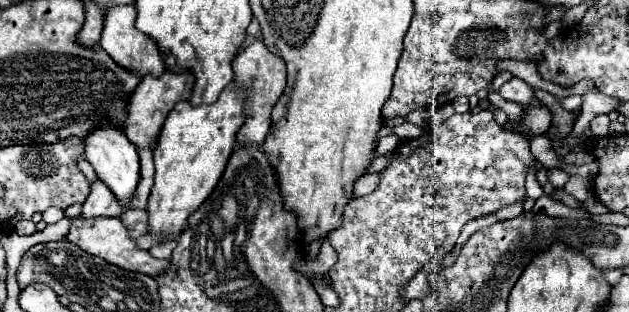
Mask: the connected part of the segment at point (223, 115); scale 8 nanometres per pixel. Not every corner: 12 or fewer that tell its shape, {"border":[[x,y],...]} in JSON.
{"border":[[231,83],[213,105],[181,101],[153,151],[145,207],[171,241],[211,195],[245,121]]}

